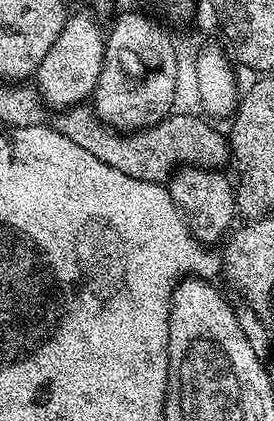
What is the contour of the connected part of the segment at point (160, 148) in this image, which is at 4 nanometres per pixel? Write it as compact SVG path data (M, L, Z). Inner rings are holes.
M89 103L60 110L54 117L57 118L51 121L52 128L67 135L71 143L79 143L83 151L91 151L99 163L107 163L107 167L123 171L123 175L130 177L134 183L162 184L169 181L178 167L220 170L231 161L226 134L212 129L204 116L192 117L189 113L177 111L164 117L158 125L150 125L148 129L139 129L136 133L122 133L103 123Z

